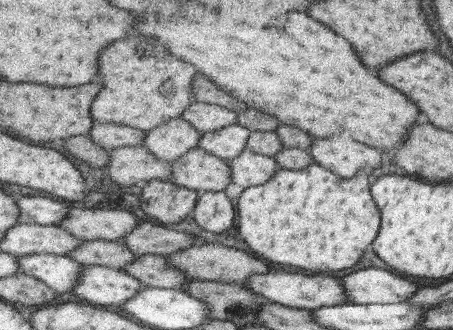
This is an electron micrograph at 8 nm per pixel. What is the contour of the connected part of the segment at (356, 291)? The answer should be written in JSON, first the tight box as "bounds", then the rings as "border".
{"bounds":[342,269,428,304],"border":[[[361,269],[342,278],[350,304],[395,304],[407,301],[428,282],[404,277],[388,269]]]}

